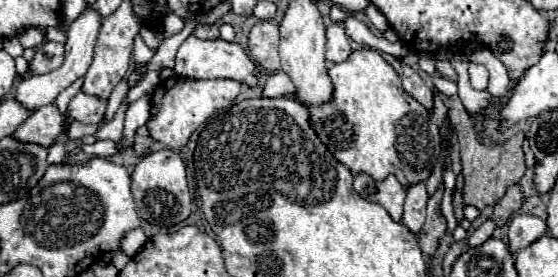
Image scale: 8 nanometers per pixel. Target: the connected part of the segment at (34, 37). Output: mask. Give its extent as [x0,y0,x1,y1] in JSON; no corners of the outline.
[17,29,45,47]

